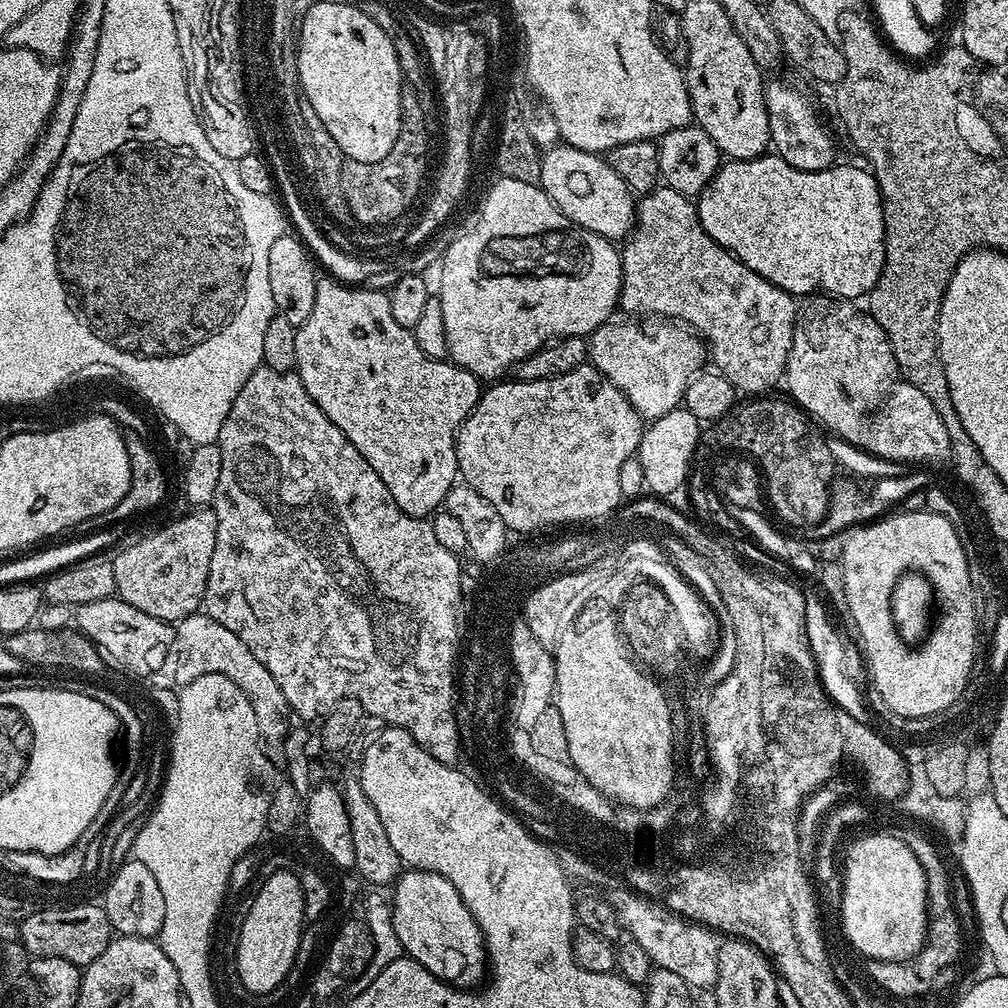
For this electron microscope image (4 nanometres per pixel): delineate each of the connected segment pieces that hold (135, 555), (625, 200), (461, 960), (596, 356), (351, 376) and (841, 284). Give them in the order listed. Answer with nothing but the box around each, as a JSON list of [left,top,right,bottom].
[[111,506,218,622],[539,146,637,242],[390,870,486,990],[587,322,705,421],[294,274,481,517],[695,154,884,298]]

